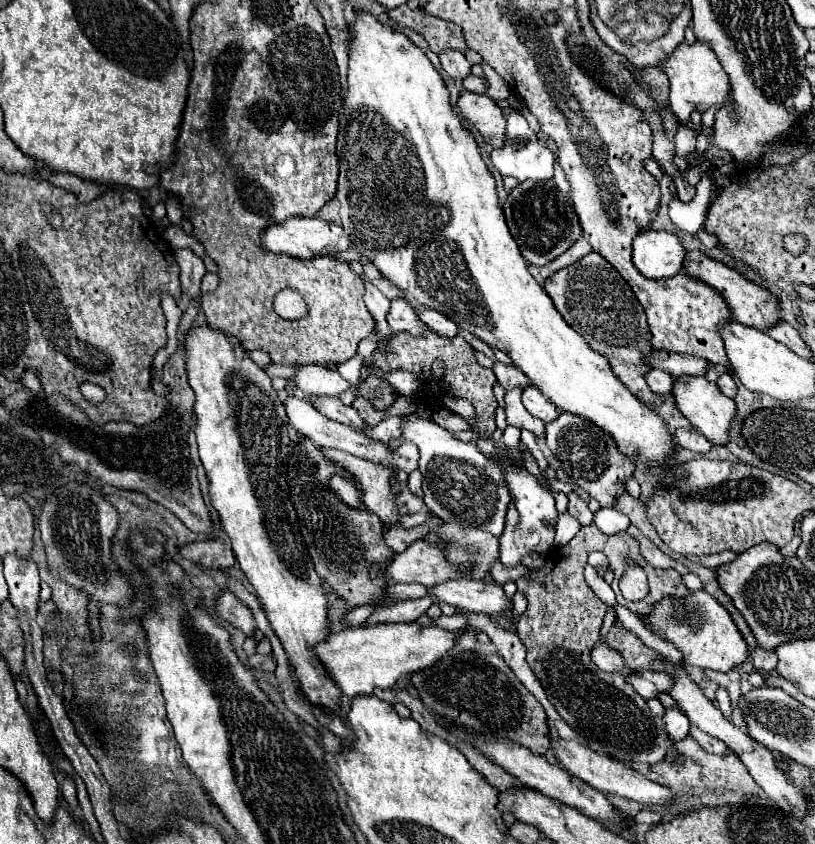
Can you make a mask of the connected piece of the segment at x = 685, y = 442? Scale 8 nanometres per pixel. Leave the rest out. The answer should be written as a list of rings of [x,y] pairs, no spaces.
[[[678,429],[676,435],[678,435],[678,447],[688,449],[688,451],[692,451],[692,453],[704,455],[704,453],[708,453],[708,451],[712,449],[712,443],[710,443],[704,435],[700,435],[700,433],[696,433],[696,431]]]

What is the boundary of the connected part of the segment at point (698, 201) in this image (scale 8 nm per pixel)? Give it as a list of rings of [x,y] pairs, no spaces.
[[[702,171],[702,179],[696,185],[696,197],[690,203],[682,203],[678,199],[668,203],[668,215],[672,223],[690,235],[696,235],[706,219],[706,209],[712,193],[712,181],[708,179],[706,171]]]

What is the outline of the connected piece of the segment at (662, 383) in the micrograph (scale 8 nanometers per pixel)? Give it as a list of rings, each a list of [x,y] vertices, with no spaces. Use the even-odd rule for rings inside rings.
[[[652,369],[650,373],[646,373],[646,383],[650,387],[652,393],[668,393],[670,391],[670,385],[672,385],[672,375],[666,373],[666,371],[660,371],[660,369]]]

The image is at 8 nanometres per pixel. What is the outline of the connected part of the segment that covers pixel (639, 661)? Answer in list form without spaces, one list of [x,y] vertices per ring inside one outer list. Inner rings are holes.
[[[588,525],[582,527],[568,545],[552,547],[552,551],[544,555],[544,567],[540,571],[530,571],[528,579],[516,581],[518,591],[524,593],[528,601],[526,611],[518,619],[516,633],[528,649],[526,661],[540,679],[546,697],[570,727],[574,727],[584,737],[596,741],[600,749],[614,759],[658,763],[670,751],[670,739],[666,731],[662,731],[662,719],[656,717],[654,727],[654,715],[646,707],[646,701],[626,683],[626,679],[620,673],[604,673],[590,661],[590,651],[600,639],[606,641],[610,647],[618,649],[630,669],[648,669],[652,667],[652,659],[656,659],[656,655],[652,655],[652,649],[648,649],[632,631],[628,631],[628,635],[616,637],[610,629],[606,637],[600,637],[602,619],[608,607],[600,601],[583,575],[588,553],[592,551],[600,551],[608,557],[610,567],[614,571],[612,589],[616,593],[618,603],[638,615],[652,609],[652,605],[660,601],[664,595],[684,597],[690,591],[682,585],[678,571],[652,567],[640,555],[638,541],[630,537],[626,531],[606,535],[596,525]],[[626,559],[644,563],[644,571],[648,573],[650,591],[640,601],[626,601],[618,589],[618,581],[624,573]]]

